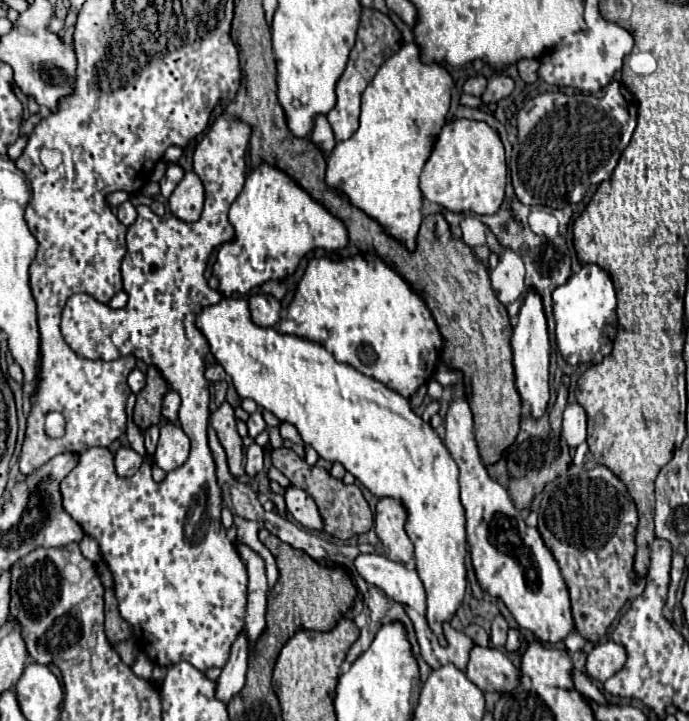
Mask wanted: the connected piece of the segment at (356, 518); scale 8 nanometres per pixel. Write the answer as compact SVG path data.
M287 447L275 449L271 453L271 461L293 483L293 487L307 491L315 499L319 513L323 515L323 521L325 521L325 533L329 533L337 539L351 539L351 537L367 533L371 529L373 513L371 513L371 509L369 509L369 505L357 485L345 485L341 479L331 477L329 471L325 471L317 465L309 467L301 457L297 457L295 451L291 451Z

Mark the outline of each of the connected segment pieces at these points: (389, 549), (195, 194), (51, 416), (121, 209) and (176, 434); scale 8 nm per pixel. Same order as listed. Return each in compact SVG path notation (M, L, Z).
M379 499L375 513L375 533L381 541L383 555L397 563L409 563L413 557L411 539L405 533L407 511L395 499Z
M193 171L185 173L181 183L175 187L173 195L169 197L169 209L177 219L185 223L199 219L203 211L203 185Z
M47 413L45 433L47 435L63 435L65 433L65 419L61 413Z
M125 201L125 203L121 203L121 205L117 207L117 217L119 217L119 221L121 221L125 227L133 225L133 223L135 223L135 217L137 217L135 205L133 205L131 201Z
M177 423L161 425L161 437L155 449L155 465L163 471L181 467L189 457L189 437Z

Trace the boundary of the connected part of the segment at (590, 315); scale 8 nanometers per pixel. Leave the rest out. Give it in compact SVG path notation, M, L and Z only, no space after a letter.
M583 265L579 273L553 291L553 315L557 323L557 349L569 365L601 363L611 353L617 337L615 287L605 269L599 265Z

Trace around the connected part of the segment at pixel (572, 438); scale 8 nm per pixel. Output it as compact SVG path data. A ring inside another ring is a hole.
M579 403L567 405L565 413L563 413L563 431L561 437L567 441L567 445L571 449L575 449L577 445L581 445L585 441L587 435L587 415L583 411L583 407Z

